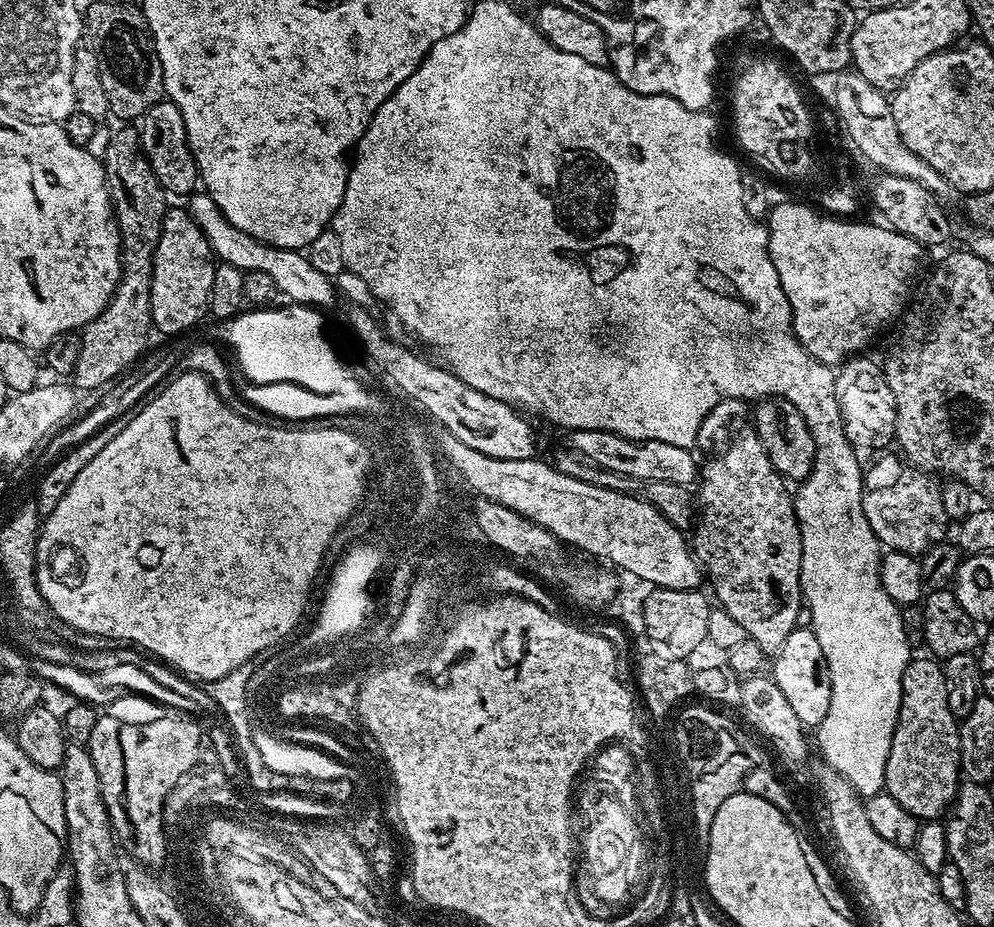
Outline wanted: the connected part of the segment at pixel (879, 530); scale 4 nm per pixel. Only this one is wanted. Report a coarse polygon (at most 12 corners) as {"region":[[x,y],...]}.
{"region":[[899,455],[867,465],[862,510],[885,549],[945,539],[933,477]]}

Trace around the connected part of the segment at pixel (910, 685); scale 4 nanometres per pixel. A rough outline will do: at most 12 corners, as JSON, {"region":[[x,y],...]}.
{"region":[[935,659],[909,660],[884,791],[921,822],[962,783]]}

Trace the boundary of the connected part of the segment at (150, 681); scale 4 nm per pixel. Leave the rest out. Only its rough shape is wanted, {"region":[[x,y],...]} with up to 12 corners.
{"region":[[44,659],[29,673],[69,692],[76,702],[107,706],[127,690],[184,716],[203,706],[171,692],[136,664],[83,672]]}

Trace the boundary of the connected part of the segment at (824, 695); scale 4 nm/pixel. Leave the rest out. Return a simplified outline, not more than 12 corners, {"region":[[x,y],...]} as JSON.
{"region":[[796,627],[771,680],[804,726],[830,710],[832,683],[818,638]]}

